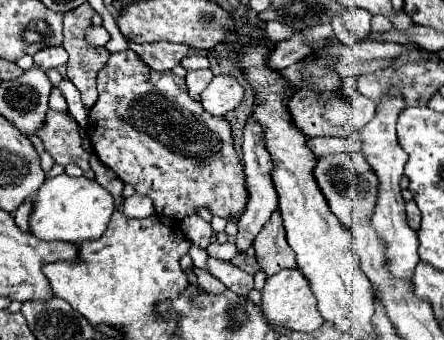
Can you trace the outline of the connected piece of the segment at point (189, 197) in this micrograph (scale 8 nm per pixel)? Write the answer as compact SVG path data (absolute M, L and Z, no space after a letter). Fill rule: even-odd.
M127 49L109 57L97 77L97 89L99 99L89 109L89 127L85 133L105 167L109 167L121 181L133 185L139 195L149 197L157 215L181 221L187 215L195 215L197 209L209 209L225 221L239 221L249 197L243 165L233 145L231 125L225 117L213 117L201 103L193 101L185 89L183 77L177 77L173 71L157 73L147 65L141 65L141 57Z

